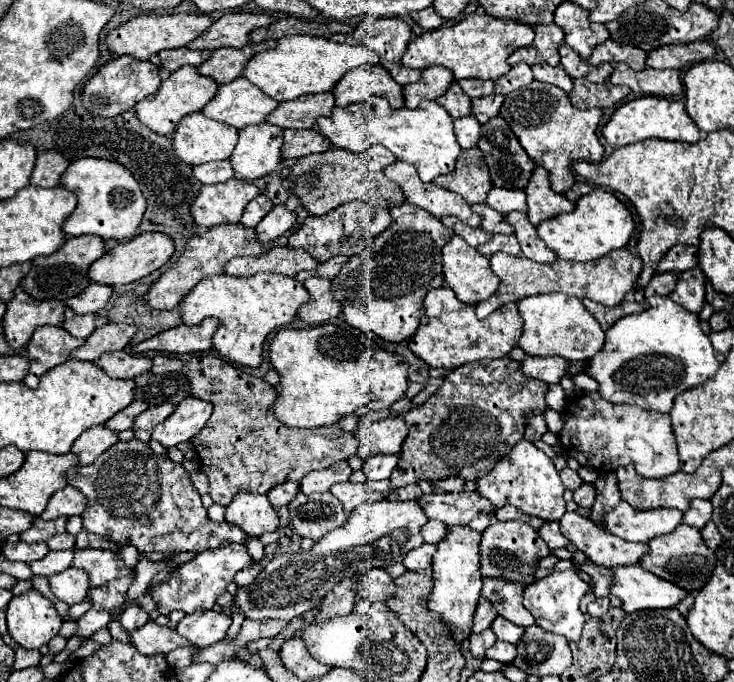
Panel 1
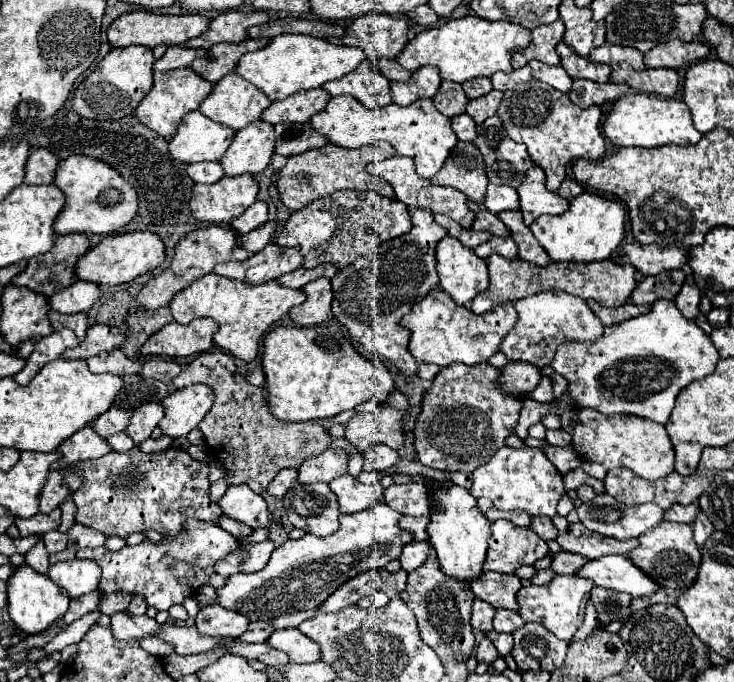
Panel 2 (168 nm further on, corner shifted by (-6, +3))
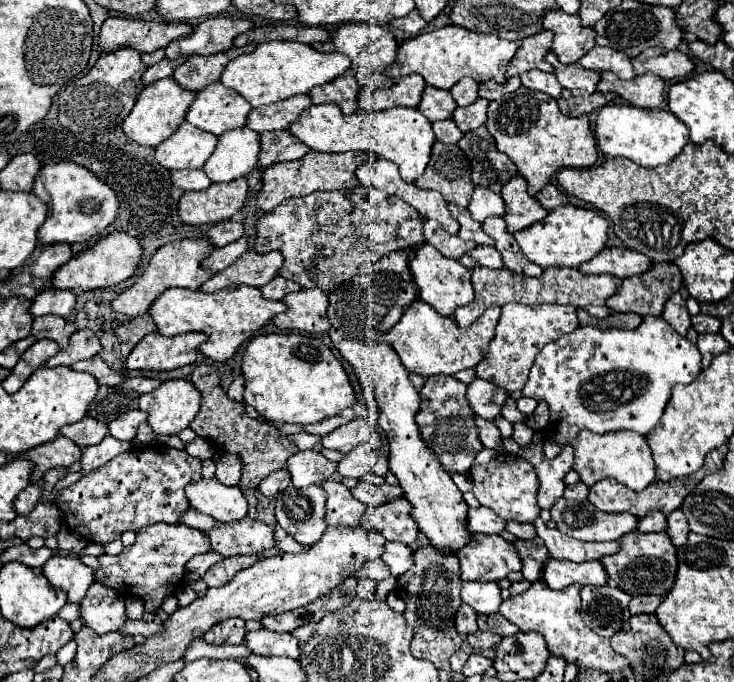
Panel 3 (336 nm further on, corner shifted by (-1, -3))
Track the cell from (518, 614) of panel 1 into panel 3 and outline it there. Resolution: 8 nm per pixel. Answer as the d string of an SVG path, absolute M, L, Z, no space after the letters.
M463 582L461 600L479 614L493 614L501 606L501 586L499 582Z

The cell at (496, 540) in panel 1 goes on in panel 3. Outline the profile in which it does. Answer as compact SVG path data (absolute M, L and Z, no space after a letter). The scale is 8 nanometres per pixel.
M471 534L471 542L457 552L457 558L461 562L461 578L463 580L473 580L473 582L491 582L491 580L501 580L509 572L521 570L523 562L517 554L517 548L513 542L507 542L499 534Z

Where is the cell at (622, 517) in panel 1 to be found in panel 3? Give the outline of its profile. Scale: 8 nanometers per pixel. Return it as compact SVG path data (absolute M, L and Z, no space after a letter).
M559 498L551 508L551 518L561 532L583 542L609 542L635 532L639 518L629 512L601 512L589 502Z

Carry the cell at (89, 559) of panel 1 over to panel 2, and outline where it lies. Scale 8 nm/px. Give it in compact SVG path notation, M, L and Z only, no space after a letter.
M188 520L184 530L176 536L164 536L158 544L144 540L138 546L124 546L118 552L100 548L82 548L76 558L90 558L102 568L100 590L102 592L128 592L146 598L148 606L156 610L168 610L174 604L182 604L184 598L196 594L196 590L208 584L210 574L214 574L216 560L224 558L238 548L238 540L212 522Z

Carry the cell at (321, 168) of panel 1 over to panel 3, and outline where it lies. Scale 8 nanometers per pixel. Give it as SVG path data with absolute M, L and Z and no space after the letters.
M311 150L307 156L291 162L277 162L263 172L263 188L257 194L257 206L265 212L273 212L281 202L289 198L299 198L317 190L345 190L345 188L355 188L359 184L355 170L365 164L373 162L375 156L369 152L343 152L343 154L323 154Z

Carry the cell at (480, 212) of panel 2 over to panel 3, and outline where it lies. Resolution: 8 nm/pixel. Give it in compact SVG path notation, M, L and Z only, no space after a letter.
M449 204L449 212L451 212L453 218L459 220L459 224L461 224L459 236L461 236L463 240L473 240L473 242L477 242L477 244L491 244L491 246L495 246L495 244L493 244L493 238L485 236L485 230L481 228L481 222L473 220L473 216L469 214L467 208L459 208L459 206Z

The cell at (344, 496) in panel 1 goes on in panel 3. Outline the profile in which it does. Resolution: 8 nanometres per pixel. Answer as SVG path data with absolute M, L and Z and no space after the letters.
M325 480L321 488L327 492L325 520L329 526L357 526L361 522L367 506L357 500L345 484L337 480Z

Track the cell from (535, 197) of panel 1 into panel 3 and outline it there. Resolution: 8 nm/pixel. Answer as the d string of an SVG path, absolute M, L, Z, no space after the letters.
M513 176L501 190L505 200L505 222L509 232L529 228L531 224L543 220L549 212L527 192L523 176Z

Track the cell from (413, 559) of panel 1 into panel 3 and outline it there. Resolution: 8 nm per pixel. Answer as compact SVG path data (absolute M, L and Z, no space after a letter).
M401 542L385 544L385 552L381 558L389 564L391 576L395 576L395 578L405 574L413 566L413 550Z

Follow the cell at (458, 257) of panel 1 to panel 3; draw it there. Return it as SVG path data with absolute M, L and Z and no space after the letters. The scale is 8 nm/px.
M423 244L413 260L409 262L411 274L415 278L415 284L419 288L419 298L423 302L427 302L429 306L433 306L439 314L443 316L453 316L453 312L459 306L465 306L469 302L473 302L473 284L471 284L471 270L465 268L461 262L451 260L441 256L441 252L437 252L437 248L433 248L431 244Z

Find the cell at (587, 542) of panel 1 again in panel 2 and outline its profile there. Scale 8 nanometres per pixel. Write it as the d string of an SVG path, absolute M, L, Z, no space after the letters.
M554 516L552 524L558 530L556 542L562 546L562 550L580 554L588 560L596 560L596 558L606 556L606 554L626 554L626 552L634 550L634 546L638 546L638 540L634 540L634 538L630 538L630 540L608 538L608 536L586 530L578 522L570 524L562 516Z

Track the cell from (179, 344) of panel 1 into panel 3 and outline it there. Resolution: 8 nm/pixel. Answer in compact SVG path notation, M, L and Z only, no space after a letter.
M153 332L145 336L129 354L125 366L129 370L175 370L193 364L199 354L199 346L207 340L201 332L189 332L179 336L161 336Z

